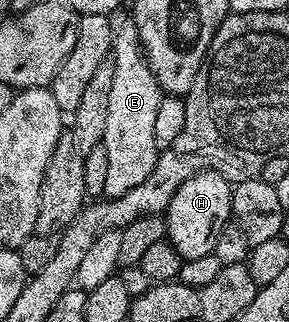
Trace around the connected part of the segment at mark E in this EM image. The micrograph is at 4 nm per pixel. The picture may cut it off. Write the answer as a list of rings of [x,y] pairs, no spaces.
[[[125,21],[115,28],[112,36],[112,54],[114,61],[114,81],[110,84],[110,105],[106,105],[106,133],[102,146],[106,149],[106,161],[110,164],[110,170],[106,172],[106,189],[103,198],[113,199],[122,197],[122,193],[130,193],[137,185],[142,185],[150,173],[154,173],[156,158],[161,153],[161,148],[154,145],[154,116],[158,113],[158,101],[162,92],[154,73],[150,69],[144,52],[140,46],[140,34],[135,23]]]

